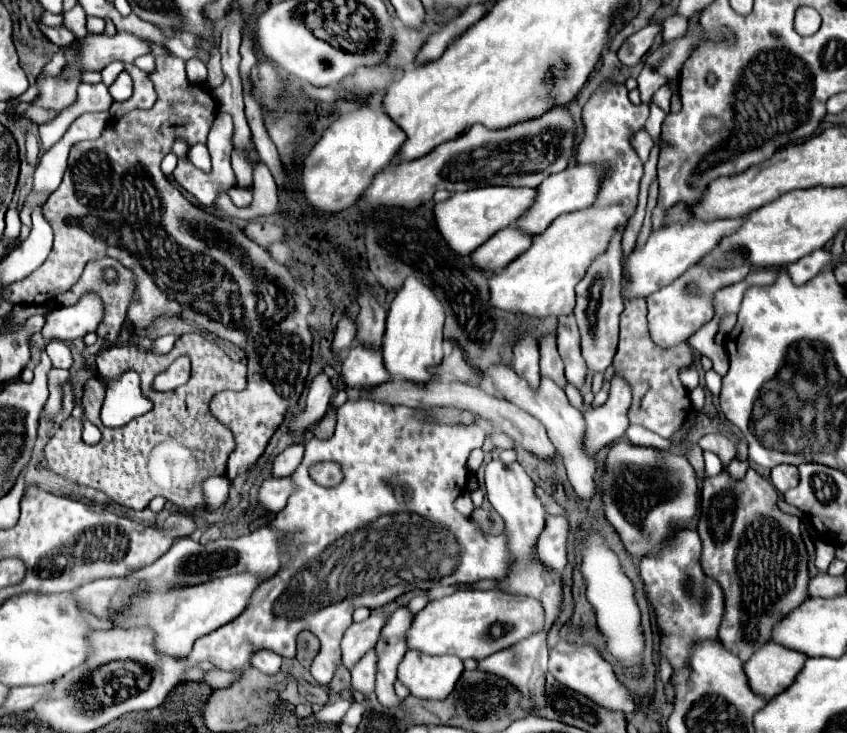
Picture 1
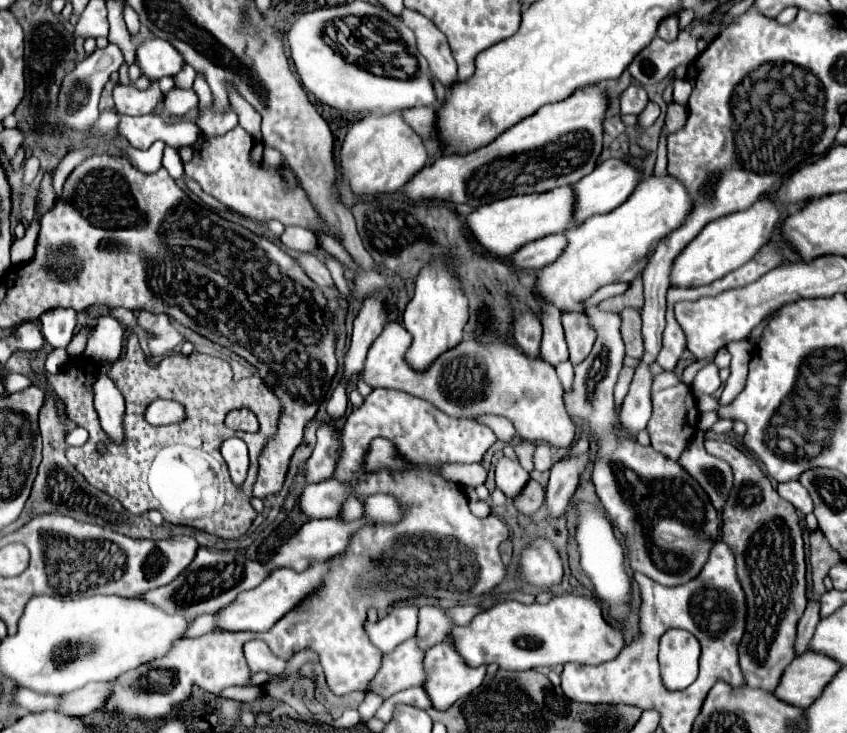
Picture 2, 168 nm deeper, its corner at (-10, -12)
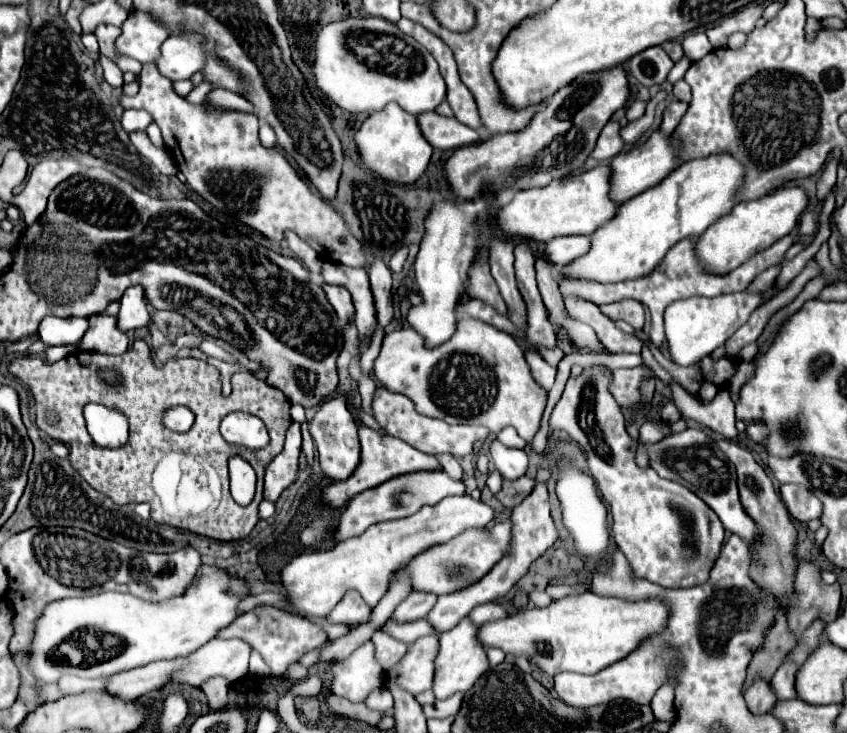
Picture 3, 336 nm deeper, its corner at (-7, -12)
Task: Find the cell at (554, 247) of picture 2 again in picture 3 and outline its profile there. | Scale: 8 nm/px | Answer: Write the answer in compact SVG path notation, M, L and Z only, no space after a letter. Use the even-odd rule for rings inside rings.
M559 236L545 244L545 258L553 264L567 266L579 256L587 254L591 248L589 236Z

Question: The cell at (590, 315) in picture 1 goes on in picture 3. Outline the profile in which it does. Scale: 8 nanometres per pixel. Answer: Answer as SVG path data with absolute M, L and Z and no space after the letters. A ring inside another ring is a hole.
M593 366L593 368L585 368L585 372L577 380L573 378L567 380L563 396L551 414L547 439L550 438L553 430L561 428L585 450L589 472L595 478L597 488L603 500L607 502L611 518L613 518L611 534L617 546L623 550L635 578L645 578L663 588L699 586L709 580L709 572L721 552L721 546L725 540L723 524L717 518L717 514L691 490L683 488L677 482L659 478L653 468L643 470L635 464L635 444L625 430L625 418L619 404L607 390L607 384L609 384L607 376L609 376L609 368Z

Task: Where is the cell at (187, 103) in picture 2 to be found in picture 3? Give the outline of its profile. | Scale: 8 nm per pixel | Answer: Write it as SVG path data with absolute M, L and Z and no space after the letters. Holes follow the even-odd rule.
M125 110L121 124L127 132L133 132L133 130L145 130L151 124L151 120L153 120L151 114L145 110Z

